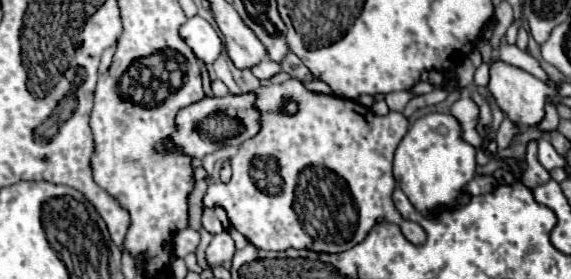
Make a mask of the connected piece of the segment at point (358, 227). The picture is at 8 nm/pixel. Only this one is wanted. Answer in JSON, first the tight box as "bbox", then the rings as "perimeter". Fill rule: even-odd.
{"bbox":[204,79,426,253],"perimeter":[[[286,79],[278,83],[278,97],[270,101],[270,109],[260,109],[258,123],[260,131],[252,139],[244,141],[238,153],[230,159],[230,183],[212,183],[204,197],[206,207],[222,205],[232,227],[252,245],[266,251],[286,251],[292,247],[312,249],[318,253],[340,253],[358,245],[380,219],[399,226],[405,224],[404,236],[415,245],[424,243],[426,233],[422,227],[404,220],[392,203],[392,191],[396,187],[392,177],[392,159],[408,129],[408,121],[402,113],[390,111],[388,115],[378,117],[370,107],[356,101],[312,93],[300,81]],[[290,99],[298,105],[296,113],[288,113],[284,109]]]}

